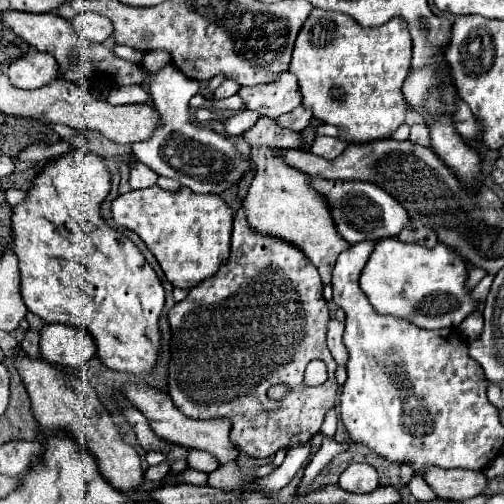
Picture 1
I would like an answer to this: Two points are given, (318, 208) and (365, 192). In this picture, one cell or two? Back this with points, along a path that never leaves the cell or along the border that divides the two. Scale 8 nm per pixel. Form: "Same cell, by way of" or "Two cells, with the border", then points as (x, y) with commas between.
Two cells, with the border (309, 178), (311, 186), (316, 191), (319, 191), (319, 194), (326, 195), (335, 226), (338, 228), (338, 233), (351, 244)

